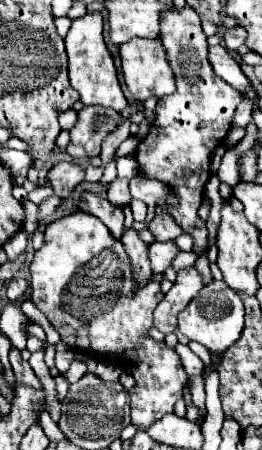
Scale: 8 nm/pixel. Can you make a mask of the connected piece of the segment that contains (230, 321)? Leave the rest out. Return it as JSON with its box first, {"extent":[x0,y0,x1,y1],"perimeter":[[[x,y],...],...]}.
{"extent":[178,281,244,353],"perimeter":[[[222,281],[208,283],[196,301],[190,301],[186,311],[178,313],[178,329],[184,333],[190,341],[202,343],[206,349],[214,353],[224,353],[232,343],[238,341],[244,327],[244,305],[240,301],[240,295],[234,293],[234,289],[226,287]]]}

